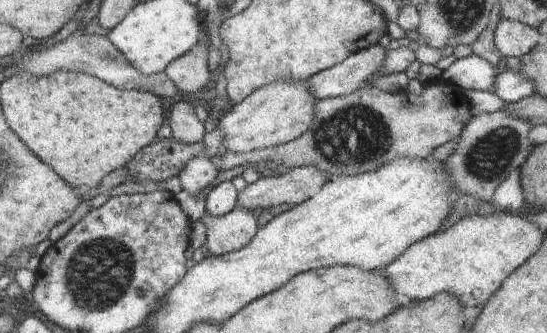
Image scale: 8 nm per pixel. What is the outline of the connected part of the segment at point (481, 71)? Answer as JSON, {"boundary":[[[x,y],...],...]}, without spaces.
{"boundary":[[[471,54],[453,60],[453,63],[442,71],[439,81],[456,85],[461,89],[479,89],[479,91],[489,92],[495,75],[495,68],[492,65]]]}

